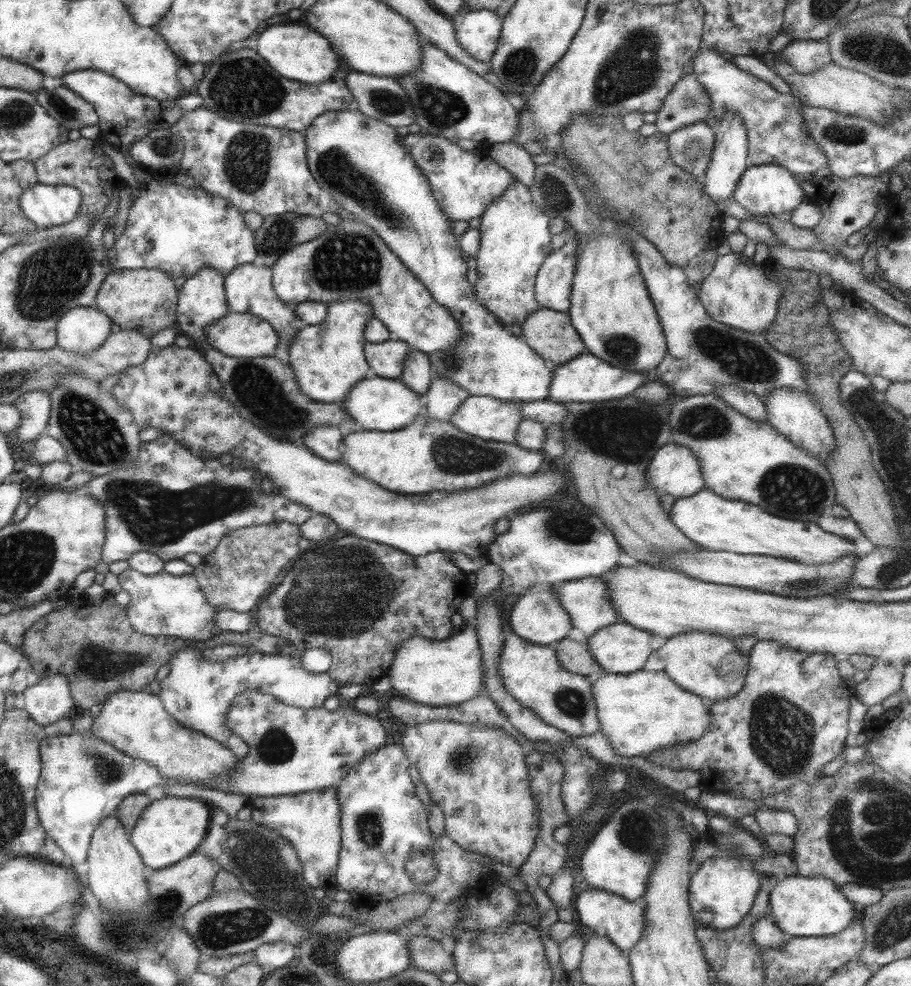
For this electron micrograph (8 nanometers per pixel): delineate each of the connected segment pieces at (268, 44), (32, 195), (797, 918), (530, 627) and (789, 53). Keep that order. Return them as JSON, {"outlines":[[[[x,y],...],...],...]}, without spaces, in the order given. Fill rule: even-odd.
{"outlines":[[[[283,21],[281,25],[268,26],[258,37],[255,50],[281,77],[304,84],[322,84],[332,78],[343,66],[330,41],[306,25]]],[[[36,184],[24,190],[20,210],[38,228],[62,226],[80,212],[81,192],[71,186]]],[[[821,876],[786,877],[769,894],[769,914],[777,927],[789,937],[825,937],[838,934],[854,922],[854,906],[831,880]]],[[[537,587],[528,590],[513,603],[509,619],[510,631],[523,638],[526,642],[535,645],[551,645],[568,637],[568,632],[573,626],[571,618],[568,616],[564,607],[560,604],[556,593],[550,587]]],[[[827,39],[792,40],[779,54],[798,74],[810,74],[831,63]]]]}

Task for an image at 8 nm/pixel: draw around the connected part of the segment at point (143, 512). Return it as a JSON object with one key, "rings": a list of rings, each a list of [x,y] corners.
{"rings":[[[162,434],[156,440],[141,443],[138,458],[129,467],[92,477],[92,480],[87,483],[87,493],[104,507],[105,539],[101,550],[101,562],[109,565],[111,562],[128,560],[135,552],[151,552],[159,556],[164,562],[182,559],[186,554],[199,554],[201,557],[204,557],[208,556],[225,536],[240,528],[267,525],[274,522],[287,522],[288,524],[301,525],[312,516],[310,510],[304,508],[301,504],[290,502],[285,496],[275,491],[270,493],[270,495],[266,495],[266,493],[262,492],[260,484],[256,484],[254,479],[252,479],[252,476],[253,472],[246,471],[242,466],[238,469],[231,469],[230,464],[222,465],[218,459],[203,459],[202,456],[196,456],[169,435]]]}

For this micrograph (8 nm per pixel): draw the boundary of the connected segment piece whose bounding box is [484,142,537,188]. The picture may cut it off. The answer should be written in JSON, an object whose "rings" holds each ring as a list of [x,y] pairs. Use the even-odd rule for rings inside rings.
{"rings":[[[512,142],[486,146],[484,153],[496,164],[503,166],[516,181],[529,186],[533,183],[535,168],[533,156],[522,146]]]}

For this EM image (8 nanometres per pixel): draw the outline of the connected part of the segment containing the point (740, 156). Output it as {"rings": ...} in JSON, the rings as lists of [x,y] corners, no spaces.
{"rings":[[[727,114],[723,120],[720,120],[720,126],[716,126],[714,134],[715,145],[705,172],[702,188],[703,194],[712,203],[718,204],[733,198],[738,181],[741,179],[744,171],[749,167],[749,154],[746,129],[744,128],[743,122],[737,116]]]}

